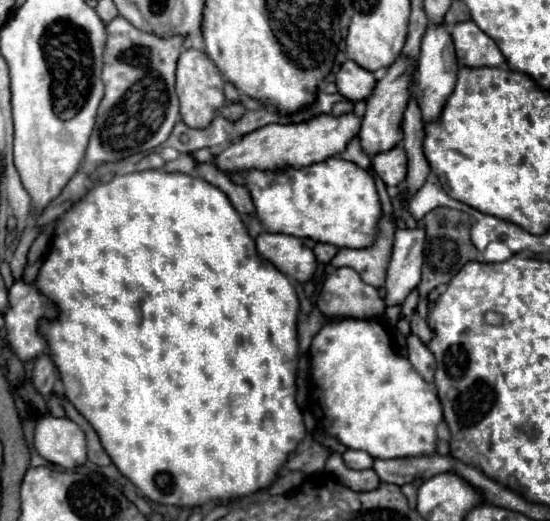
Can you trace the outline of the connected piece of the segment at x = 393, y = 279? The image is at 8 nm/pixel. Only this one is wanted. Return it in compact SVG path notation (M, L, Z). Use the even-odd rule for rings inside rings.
M426 228L400 230L394 234L394 250L386 276L386 304L402 304L412 288L420 282L420 268L424 262Z

